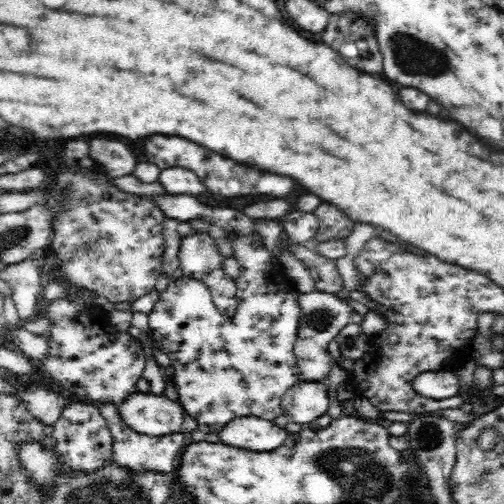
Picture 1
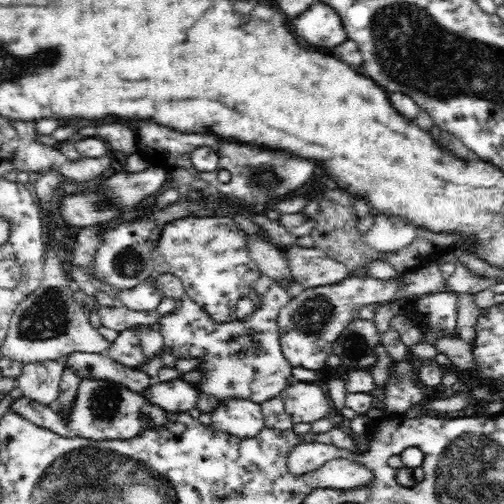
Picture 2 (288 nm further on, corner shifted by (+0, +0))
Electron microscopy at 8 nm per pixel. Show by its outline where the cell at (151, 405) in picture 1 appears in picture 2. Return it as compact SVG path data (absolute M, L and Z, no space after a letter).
M184 378L170 382L154 382L154 386L144 394L150 404L158 404L164 412L188 412L198 406L202 392Z

